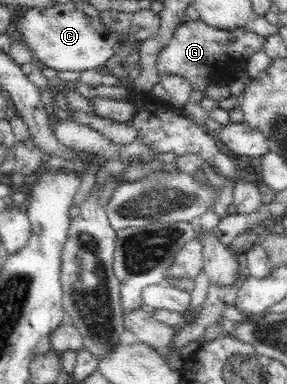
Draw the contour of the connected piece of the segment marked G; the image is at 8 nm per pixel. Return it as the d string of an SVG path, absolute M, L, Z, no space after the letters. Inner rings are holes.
M182 22L168 44L162 47L157 56L158 74L179 74L190 79L193 90L204 91L208 82L228 83L236 78L232 69L236 65L246 66L247 59L256 51L261 50L264 36L260 36L246 27L220 30L208 26L205 22Z

